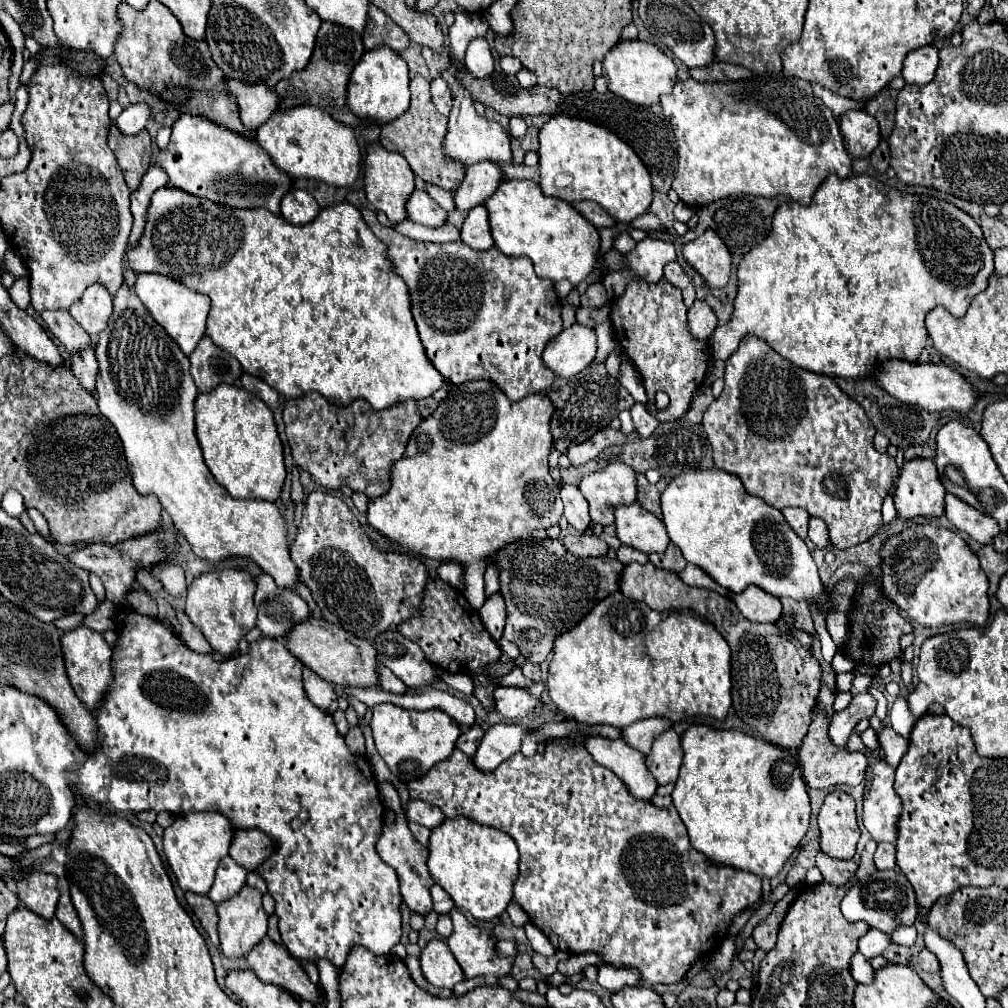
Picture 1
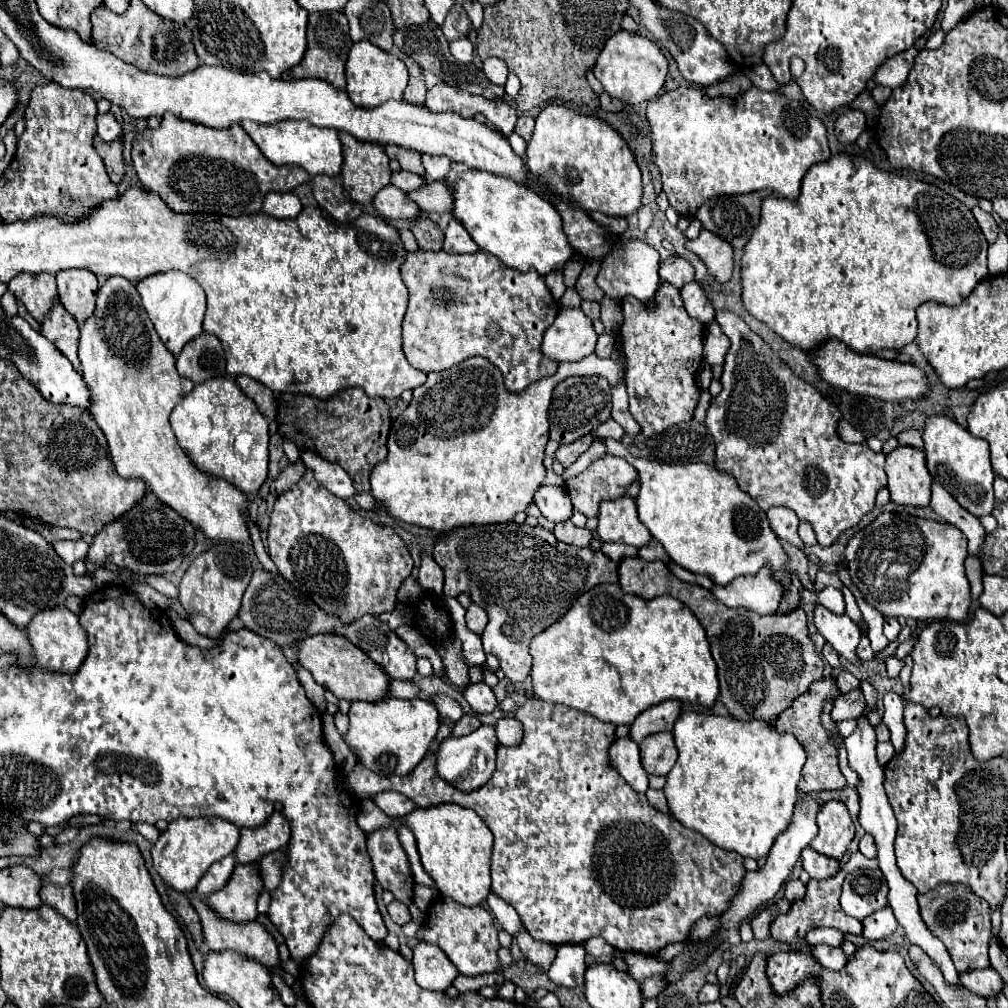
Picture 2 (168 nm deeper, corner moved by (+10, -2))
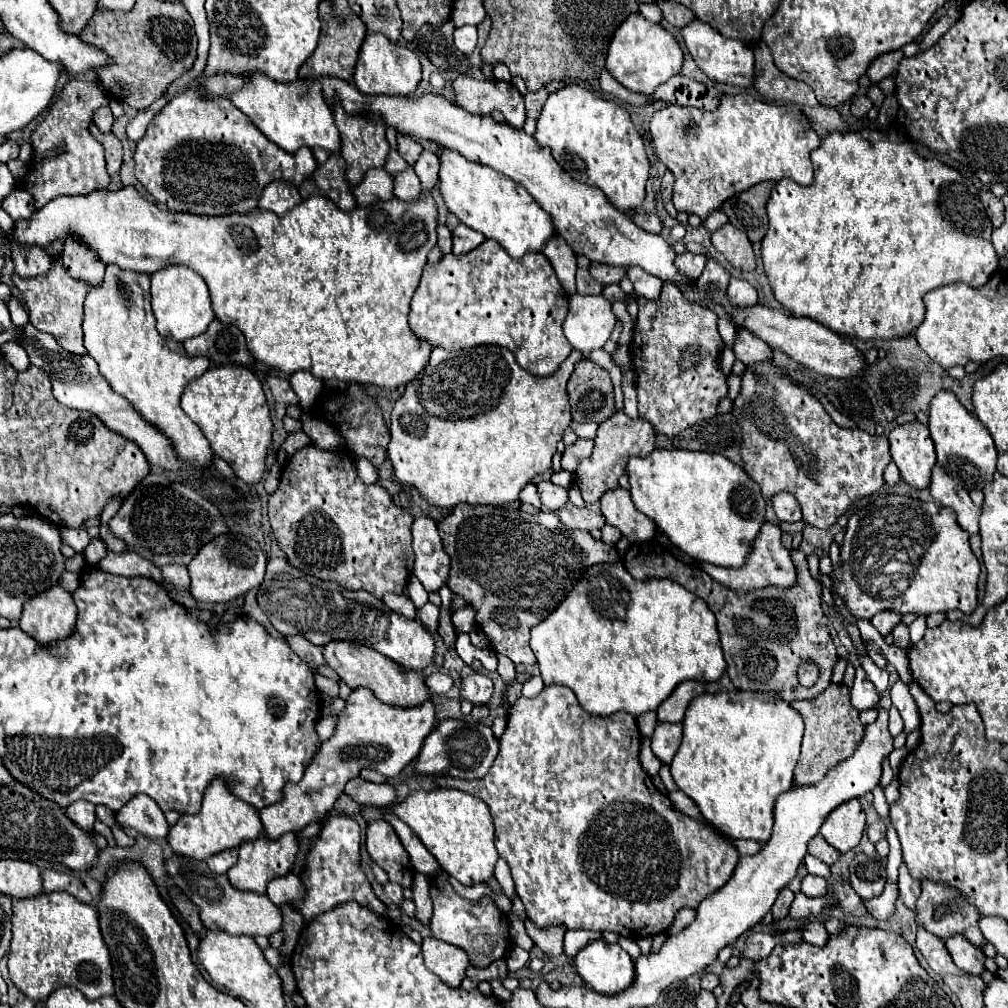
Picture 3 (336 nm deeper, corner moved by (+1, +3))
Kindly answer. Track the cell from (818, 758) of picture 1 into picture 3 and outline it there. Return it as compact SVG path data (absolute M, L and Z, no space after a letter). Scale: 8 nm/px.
M832 683L822 695L808 701L794 701L790 703L790 707L796 709L806 723L794 785L818 783L832 769L832 765L838 765L842 763L842 759L852 757L858 741L862 739L864 725L858 721L858 711L850 705L850 689L844 683Z

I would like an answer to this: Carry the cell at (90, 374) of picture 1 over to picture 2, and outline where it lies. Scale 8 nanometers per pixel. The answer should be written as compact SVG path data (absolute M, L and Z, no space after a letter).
M57 300L49 314L39 322L41 334L55 344L55 348L75 366L79 368L79 358L77 358L77 334L79 334L79 324L77 320L61 306Z

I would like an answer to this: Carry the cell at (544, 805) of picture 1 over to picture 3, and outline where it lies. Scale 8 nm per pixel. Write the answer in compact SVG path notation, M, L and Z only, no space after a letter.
M550 685L550 687L544 687L544 691L538 697L532 697L532 699L520 697L512 705L512 709L508 713L508 727L506 727L504 735L500 737L500 755L496 757L492 769L488 771L488 777L484 777L480 781L462 781L462 779L454 779L454 777L434 775L432 781L436 783L436 787L442 787L442 789L446 787L446 789L466 791L466 793L482 799L488 805L494 825L496 825L496 849L498 849L500 857L508 863L508 867L512 869L516 893L522 899L522 903L526 907L526 915L534 921L534 925L538 925L538 927L560 925L566 929L592 929L592 931L602 931L602 933L612 931L622 937L640 939L640 937L664 933L674 923L674 917L680 909L698 907L708 895L722 889L728 883L728 879L732 877L732 873L738 865L740 853L726 837L718 835L702 819L692 819L692 817L676 811L672 807L670 799L654 787L652 779L646 773L642 777L638 751L640 751L640 733L638 733L634 715L624 713L624 711L608 715L608 717L588 715L588 711L584 711L580 707L572 689Z

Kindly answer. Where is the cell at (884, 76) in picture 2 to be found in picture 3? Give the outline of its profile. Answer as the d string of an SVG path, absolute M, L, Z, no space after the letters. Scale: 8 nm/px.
M890 51L890 53L884 53L884 55L876 57L874 59L874 65L868 67L870 81L872 83L880 83L882 79L890 77L898 69L898 65L900 65L902 59L904 59L904 53L902 51Z

